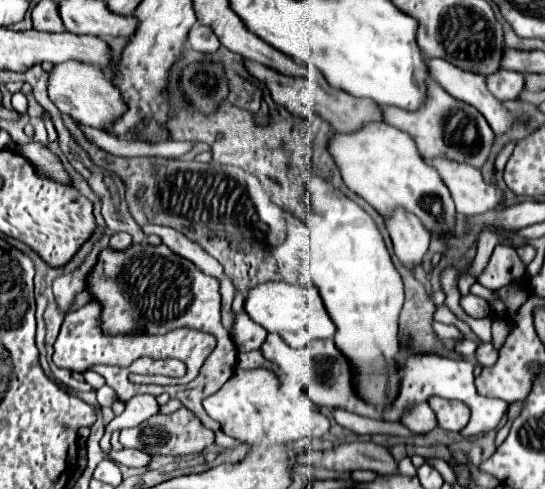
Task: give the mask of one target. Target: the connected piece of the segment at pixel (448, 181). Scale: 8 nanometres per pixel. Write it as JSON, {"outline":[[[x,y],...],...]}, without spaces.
{"outline":[[[436,157],[436,161],[428,161],[438,173],[444,185],[450,189],[452,201],[456,205],[456,213],[460,215],[480,215],[496,207],[498,195],[496,187],[484,183],[480,171],[470,165],[460,165],[452,159]]]}

